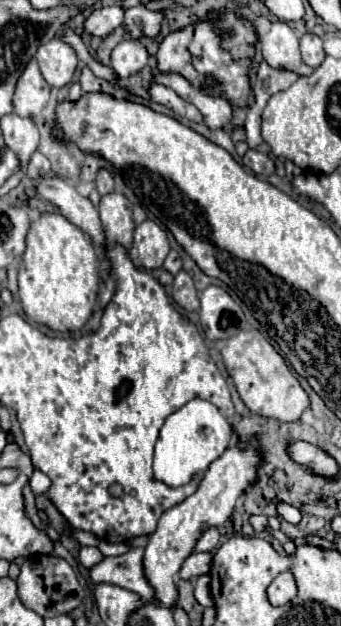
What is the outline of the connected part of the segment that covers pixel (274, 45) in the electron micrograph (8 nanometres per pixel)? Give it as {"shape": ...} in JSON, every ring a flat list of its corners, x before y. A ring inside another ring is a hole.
{"shape":[[272,22,270,30,260,38,260,50,272,68,298,70,302,64,298,36,286,22]]}

